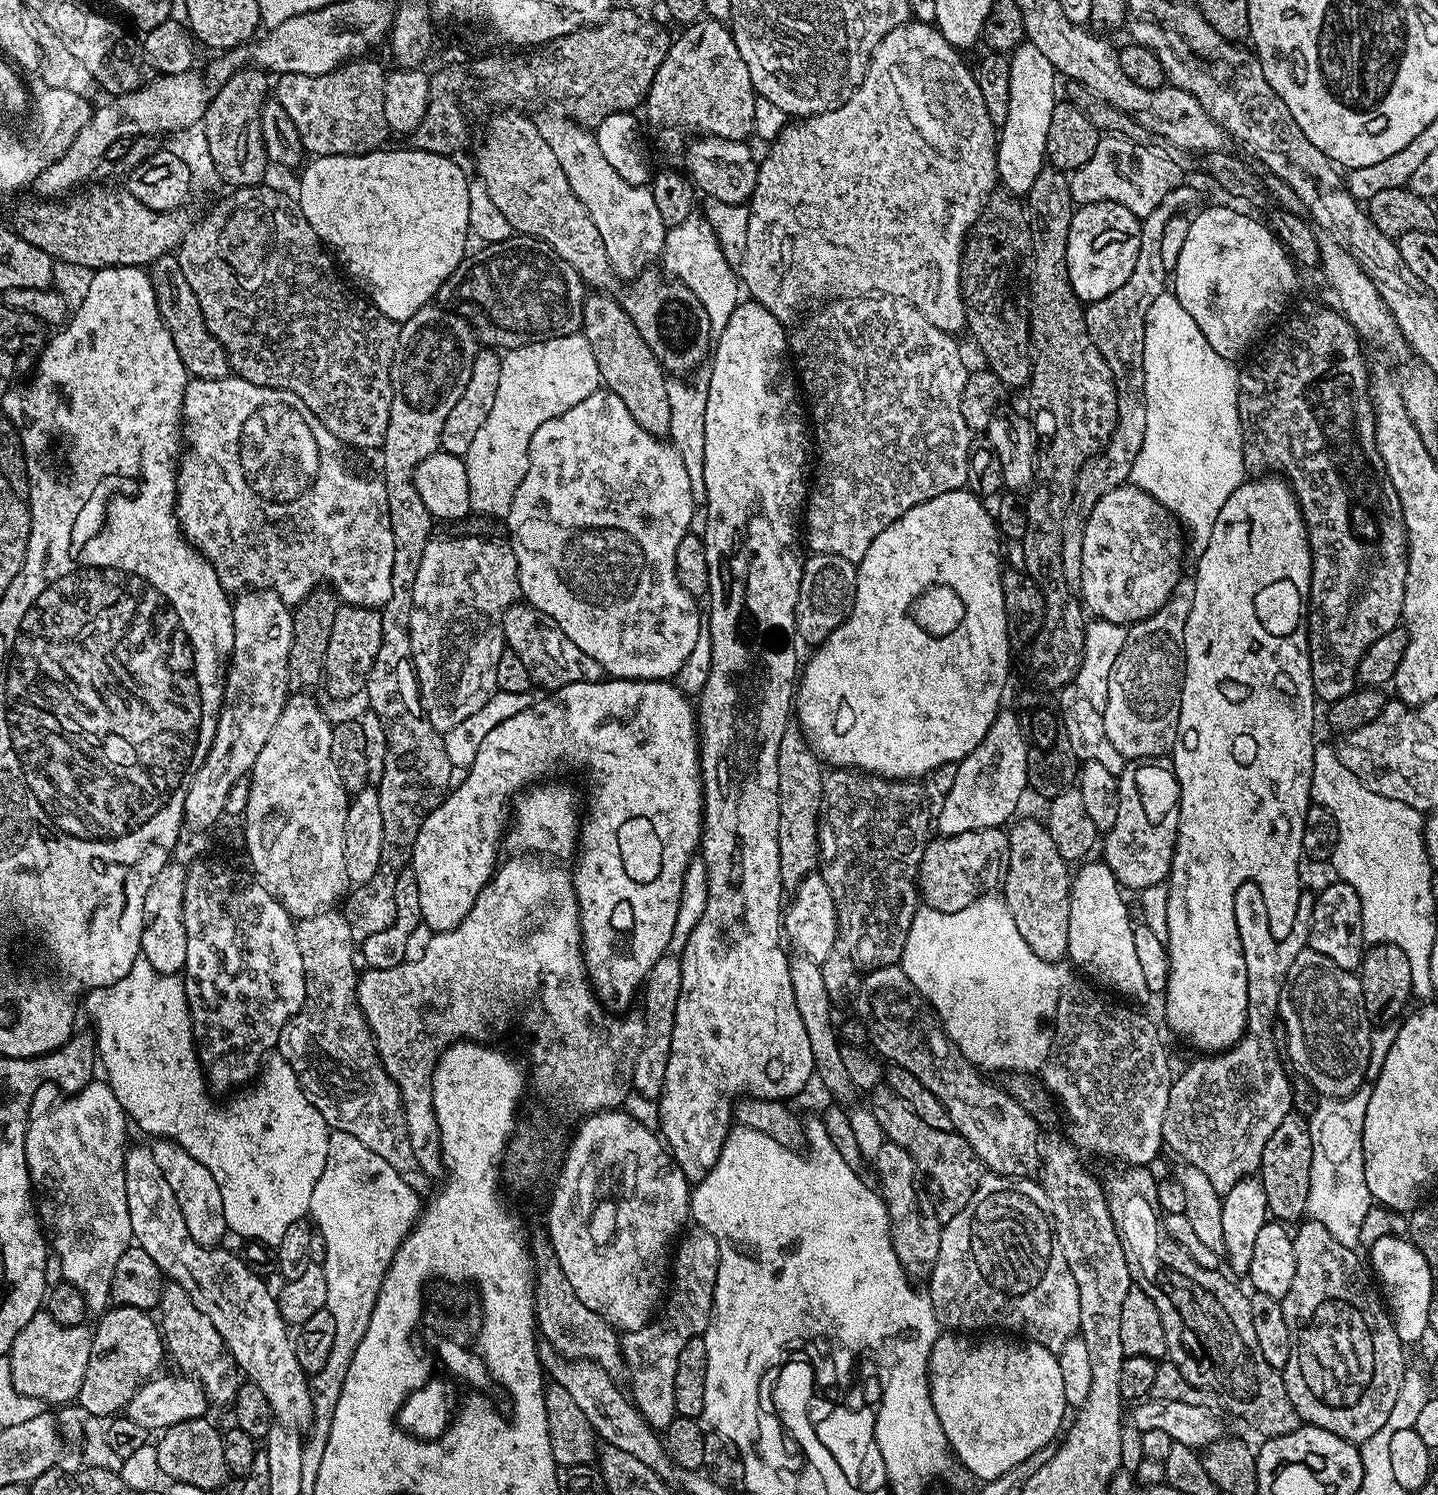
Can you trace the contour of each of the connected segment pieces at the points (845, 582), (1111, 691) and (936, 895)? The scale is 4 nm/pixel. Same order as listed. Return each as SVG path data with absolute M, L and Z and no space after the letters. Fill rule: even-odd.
M818 552L809 555L803 561L804 569L800 579L800 593L796 603L796 631L799 639L811 646L824 643L832 629L844 623L846 617L852 612L852 603L856 597L856 570L853 561Z
M1178 586L1172 592L1172 597L1164 603L1164 605L1152 616L1147 616L1144 620L1133 623L1126 631L1126 642L1122 646L1122 650L1118 654L1118 658L1114 662L1114 670L1110 670L1110 682L1108 683L1108 701L1102 709L1106 720L1106 738L1110 738L1110 742L1114 742L1114 750L1118 750L1118 754L1122 754L1125 761L1135 762L1138 760L1152 760L1153 758L1164 758L1171 753L1176 735L1178 734L1178 722L1180 721L1180 688L1184 684L1184 623L1192 609L1192 598L1187 587ZM1149 732L1152 737L1148 741L1144 741L1144 735Z
M1003 827L983 828L981 832L967 832L958 836L937 839L937 844L929 843L924 850L924 858L919 861L918 892L923 903L939 912L966 910L981 895L980 879L984 868L992 863L1003 865L1008 850L1008 838Z

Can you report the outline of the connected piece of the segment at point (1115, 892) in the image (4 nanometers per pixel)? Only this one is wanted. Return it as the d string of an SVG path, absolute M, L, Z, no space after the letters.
M1084 862L1075 869L1068 890L1068 954L1067 959L1077 969L1092 974L1092 982L1115 995L1127 996L1129 1001L1149 999L1150 993L1146 986L1146 977L1142 975L1142 965L1138 963L1138 954L1134 951L1134 920L1128 917L1128 908L1124 905L1125 893L1116 876L1103 862L1088 864Z

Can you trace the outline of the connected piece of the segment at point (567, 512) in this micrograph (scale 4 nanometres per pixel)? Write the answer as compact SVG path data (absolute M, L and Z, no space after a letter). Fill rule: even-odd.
M598 390L594 394L590 394L590 398L582 398L582 402L578 402L578 406L570 406L570 410L566 410L566 414L558 414L558 418L550 418L550 422L542 422L542 426L538 426L538 430L534 430L534 438L530 442L530 450L528 451L528 469L526 470L526 478L522 478L522 486L518 486L518 490L514 494L514 502L510 502L510 514L506 517L507 531L522 532L522 530L528 530L528 526L532 526L532 530L536 530L536 534L558 534L558 538L586 538L586 566L588 566L588 572L586 572L586 582L592 586L592 598L588 598L588 602L592 600L592 604L588 604L588 612L586 618L592 620L590 626L576 626L576 632L572 632L574 636L574 644L578 646L582 653L589 655L590 658L596 660L601 669L609 677L619 678L621 680L667 680L671 681L678 674L678 670L682 670L682 662L686 662L686 658L690 658L690 650L694 650L694 642L698 642L698 630L702 626L702 612L696 609L696 600L690 593L684 589L684 584L680 581L680 576L676 573L676 555L680 552L680 543L684 540L684 535L688 532L688 527L692 524L692 501L694 501L694 495L691 490L690 478L687 476L687 467L683 465L682 454L675 447L672 442L667 439L661 438L659 435L650 433L644 429L640 423L632 417L630 410L626 410L626 402L622 402L622 398L618 398L616 392L609 392L607 390Z

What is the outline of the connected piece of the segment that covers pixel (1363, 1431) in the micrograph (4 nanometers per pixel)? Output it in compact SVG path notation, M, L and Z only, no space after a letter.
M1308 1218L1300 1226L1292 1236L1294 1282L1290 1282L1290 1290L1282 1297L1286 1326L1290 1326L1292 1335L1290 1362L1282 1370L1286 1394L1290 1394L1290 1402L1294 1402L1294 1410L1305 1425L1330 1430L1330 1434L1338 1434L1343 1440L1363 1442L1385 1425L1397 1401L1406 1369L1406 1348L1395 1333L1381 1293L1374 1284L1372 1289L1357 1253L1342 1246L1322 1222Z

